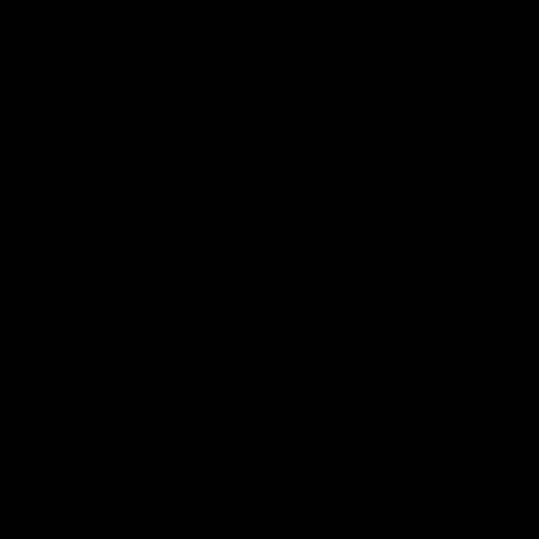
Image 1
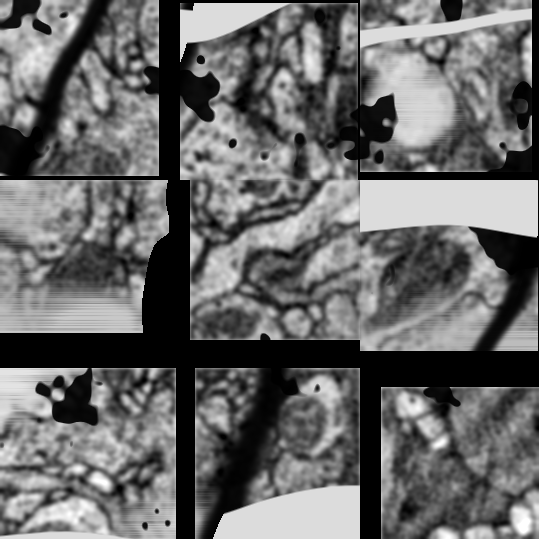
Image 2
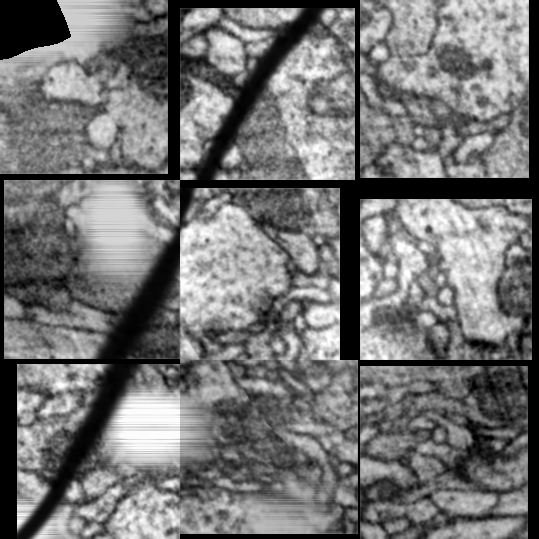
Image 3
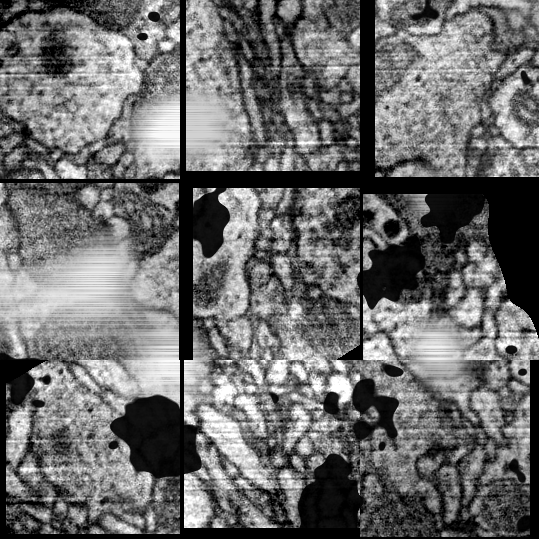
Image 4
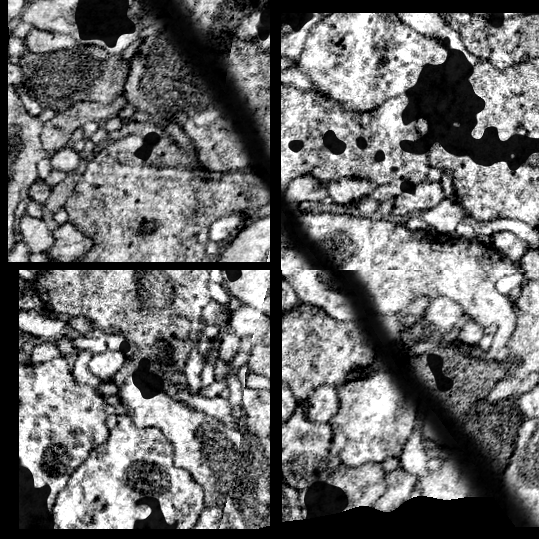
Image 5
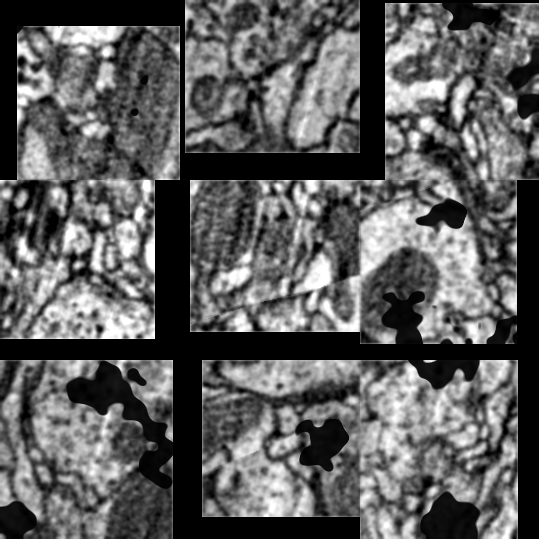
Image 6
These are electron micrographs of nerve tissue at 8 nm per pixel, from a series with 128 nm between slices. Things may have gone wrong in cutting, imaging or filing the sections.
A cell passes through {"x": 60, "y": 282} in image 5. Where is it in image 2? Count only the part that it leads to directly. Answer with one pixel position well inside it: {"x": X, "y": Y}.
{"x": 108, "y": 439}

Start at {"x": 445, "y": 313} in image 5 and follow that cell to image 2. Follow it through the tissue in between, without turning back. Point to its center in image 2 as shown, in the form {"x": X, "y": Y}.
{"x": 0, "y": 98}

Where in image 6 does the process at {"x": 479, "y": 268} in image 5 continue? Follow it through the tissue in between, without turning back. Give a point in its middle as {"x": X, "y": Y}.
{"x": 430, "y": 397}

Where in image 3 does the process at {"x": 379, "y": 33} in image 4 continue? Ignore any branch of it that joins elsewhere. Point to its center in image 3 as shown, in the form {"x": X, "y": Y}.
{"x": 230, "y": 160}

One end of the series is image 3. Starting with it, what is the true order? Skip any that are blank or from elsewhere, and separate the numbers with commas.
3, 4, 6, 2, 5

